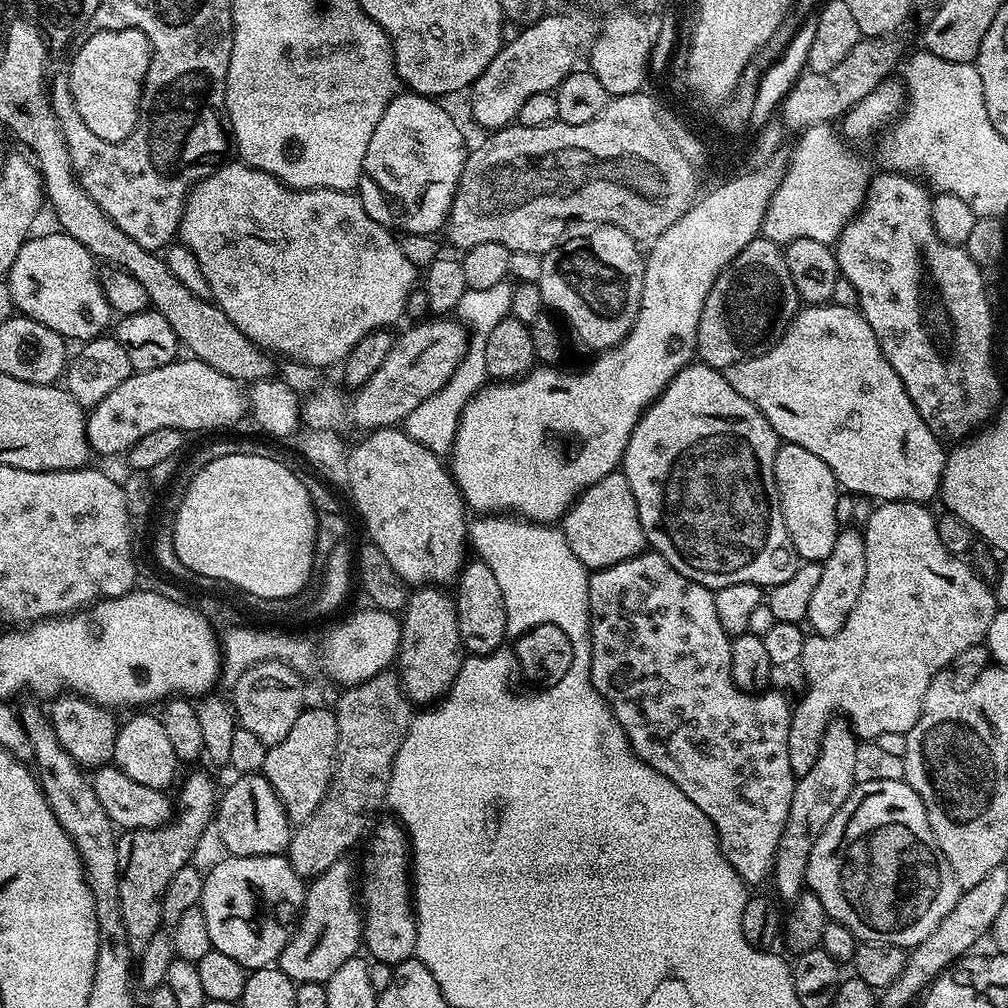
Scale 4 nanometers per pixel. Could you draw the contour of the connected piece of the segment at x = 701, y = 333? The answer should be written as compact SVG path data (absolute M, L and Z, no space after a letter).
M754 239L732 259L732 263L712 283L710 294L702 306L702 318L698 322L696 356L703 363L721 370L730 367L734 362L761 356L782 339L801 307L798 290L794 290L794 278L790 278L790 270L786 267L783 247L772 240Z

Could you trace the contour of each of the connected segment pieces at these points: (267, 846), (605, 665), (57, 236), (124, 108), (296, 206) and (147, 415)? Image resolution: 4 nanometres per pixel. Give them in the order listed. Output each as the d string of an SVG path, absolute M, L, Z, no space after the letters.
M246 772L235 777L237 780L233 782L232 785L229 786L228 789L223 789L222 795L218 800L218 807L216 810L216 814L214 817L214 832L216 828L216 832L220 835L220 840L224 843L224 852L230 856L279 856L281 853L287 849L288 843L292 841L292 833L294 831L293 825L288 825L290 823L290 817L288 814L288 809L283 800L281 800L278 793L274 790L274 786L272 785L271 779L267 775L261 774L260 772Z
M645 550L639 556L631 556L628 560L618 562L609 568L601 568L593 571L588 577L588 602L594 606L595 615L590 620L590 639L592 642L592 679L591 684L594 685L600 695L608 701L613 715L616 716L616 724L621 733L627 736L631 751L635 752L636 759L647 762L648 767L658 770L660 776L666 777L668 782L675 786L678 790L682 790L682 794L686 794L686 798L690 798L690 802L694 802L694 806L698 806L698 810L702 810L702 814L706 814L706 818L710 818L710 822L716 827L716 839L719 843L722 854L727 858L728 865L740 875L740 879L749 886L760 884L763 880L767 881L772 874L772 867L776 865L776 851L780 845L782 838L782 830L786 826L786 818L790 814L790 802L794 798L794 790L796 789L797 775L790 766L790 754L788 753L788 735L790 734L790 722L792 721L792 708L788 700L780 692L765 691L763 694L753 694L751 692L740 692L738 686L734 686L732 675L730 674L730 646L732 641L726 634L726 630L722 630L722 622L718 622L718 610L714 610L714 592L713 589L704 588L698 582L694 582L690 578L686 578L682 574L678 574L678 570L674 570L674 566L670 566L670 562L666 562L666 558L660 556L659 551Z
M63 230L55 231L48 232L45 236L33 235L25 240L6 277L7 299L12 301L19 315L34 318L34 322L42 322L42 326L50 326L50 330L64 337L65 341L83 342L103 336L113 323L114 313L100 284L97 261L86 250L86 246L82 246L82 242L70 238Z
M123 28L122 31L99 29L90 35L92 36L75 54L66 79L71 86L72 100L78 106L78 114L81 115L86 126L103 141L117 144L133 132L139 116L140 95L147 81L151 60L149 39L146 38L144 30L139 28Z
M225 162L220 165L216 171L208 175L205 180L200 180L188 193L188 198L184 202L184 213L180 219L180 231L178 233L179 243L184 244L193 252L194 257L198 258L198 265L202 268L202 272L206 276L206 282L209 283L209 288L212 291L211 299L224 311L230 318L230 322L234 322L234 326L238 326L238 330L242 330L242 334L246 334L246 338L253 340L255 344L267 350L269 353L275 354L277 357L289 356L292 360L297 360L300 364L309 364L312 368L328 368L331 364L339 365L350 354L350 350L354 350L354 346L358 346L358 342L362 342L362 338L366 338L366 334L377 332L380 328L388 328L401 315L405 315L409 305L410 297L413 295L412 287L417 287L418 269L415 264L410 262L410 258L406 258L406 254L402 254L400 249L400 241L389 229L383 228L378 222L374 222L374 218L370 218L370 214L366 214L366 206L362 206L359 195L355 191L343 192L342 190L334 190L333 188L290 188L287 184L283 184L276 176L271 176L269 172L263 172L257 168L251 168L243 162Z
M178 358L170 362L170 366L158 366L158 370L133 372L122 382L122 386L114 386L102 402L91 405L88 417L88 447L93 453L101 452L104 456L112 456L115 452L127 453L132 445L137 444L146 434L163 428L179 428L185 434L204 432L207 428L224 428L232 424L246 412L246 392L241 381L230 378L226 374L218 374L214 366L206 366L206 362L195 358Z

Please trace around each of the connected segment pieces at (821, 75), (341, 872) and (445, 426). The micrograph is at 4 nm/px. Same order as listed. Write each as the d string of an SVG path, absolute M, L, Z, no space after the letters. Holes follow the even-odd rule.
M861 38L834 66L834 70L825 72L801 71L802 74L796 80L796 85L788 92L788 97L784 100L784 120L782 124L785 129L803 130L815 124L826 124L836 122L843 117L845 112L849 112L874 86L878 86L882 81L889 79L892 66L901 59L900 48L892 41L892 38Z
M351 859L336 860L307 885L304 907L308 909L301 915L298 927L290 942L282 950L278 966L297 985L306 982L323 984L336 973L342 962L357 959L364 938L364 922L358 907L358 888L352 885L358 872L352 869ZM320 908L320 912L311 912Z
M503 280L498 282L498 286L490 286L487 290L469 288L466 294L462 294L462 302L458 302L455 315L468 329L468 349L462 362L458 362L454 374L450 374L446 386L430 394L426 402L414 406L414 410L410 410L410 414L402 421L403 431L407 432L410 438L414 438L414 442L426 446L437 454L451 453L456 427L466 402L473 394L480 391L489 379L486 370L486 338L490 338L490 333L494 330L494 326L498 326L498 322L509 319L513 289L508 280Z

